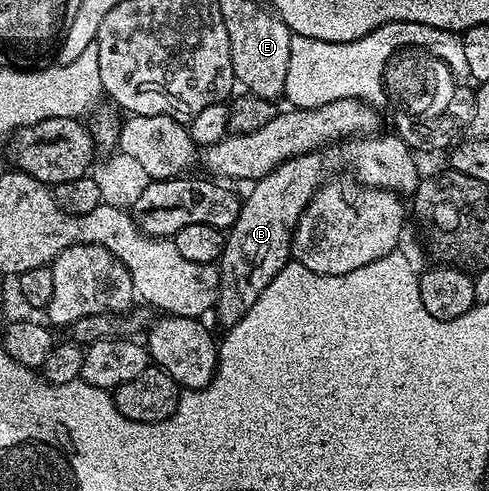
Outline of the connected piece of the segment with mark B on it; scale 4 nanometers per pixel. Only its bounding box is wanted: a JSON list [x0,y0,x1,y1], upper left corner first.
[214,134,420,329]

